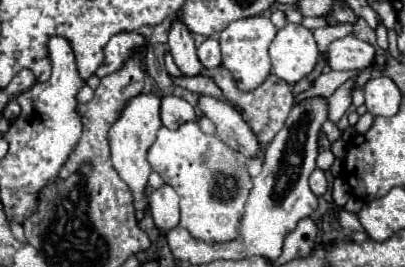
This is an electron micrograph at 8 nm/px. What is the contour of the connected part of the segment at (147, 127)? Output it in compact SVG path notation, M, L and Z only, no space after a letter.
M139 94L129 100L119 120L109 130L109 142L111 142L111 160L113 168L121 176L121 180L129 186L133 194L133 206L135 216L141 220L149 208L149 194L147 194L147 178L151 174L151 166L147 162L147 150L153 146L153 140L159 132L161 118L159 118L159 98L153 94Z

